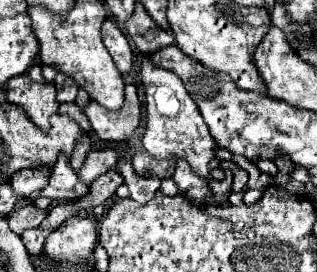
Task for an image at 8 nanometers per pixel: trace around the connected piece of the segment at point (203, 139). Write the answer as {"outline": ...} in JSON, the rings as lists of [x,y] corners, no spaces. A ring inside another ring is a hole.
{"outline":[[[145,55],[141,63],[141,83],[145,87],[145,133],[143,133],[143,147],[157,159],[177,157],[187,159],[193,171],[201,177],[209,177],[209,161],[215,157],[217,143],[209,135],[205,121],[189,97],[183,81],[169,69],[161,69],[151,63],[151,57]]]}

